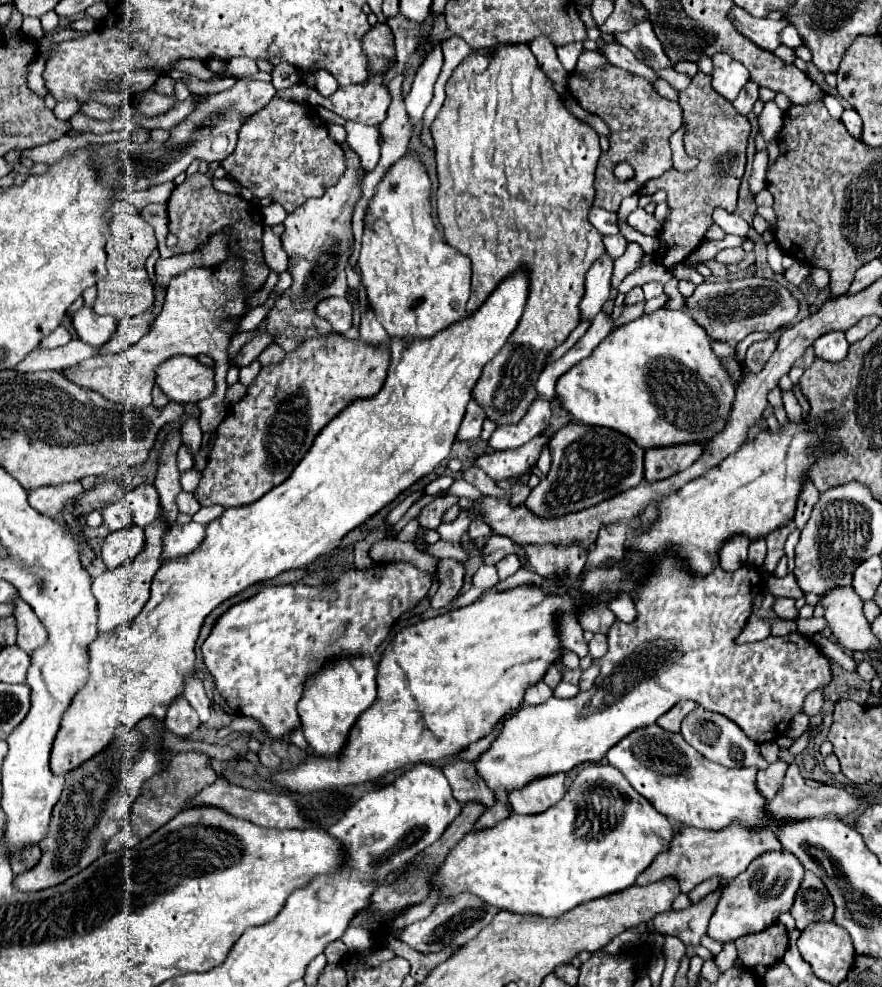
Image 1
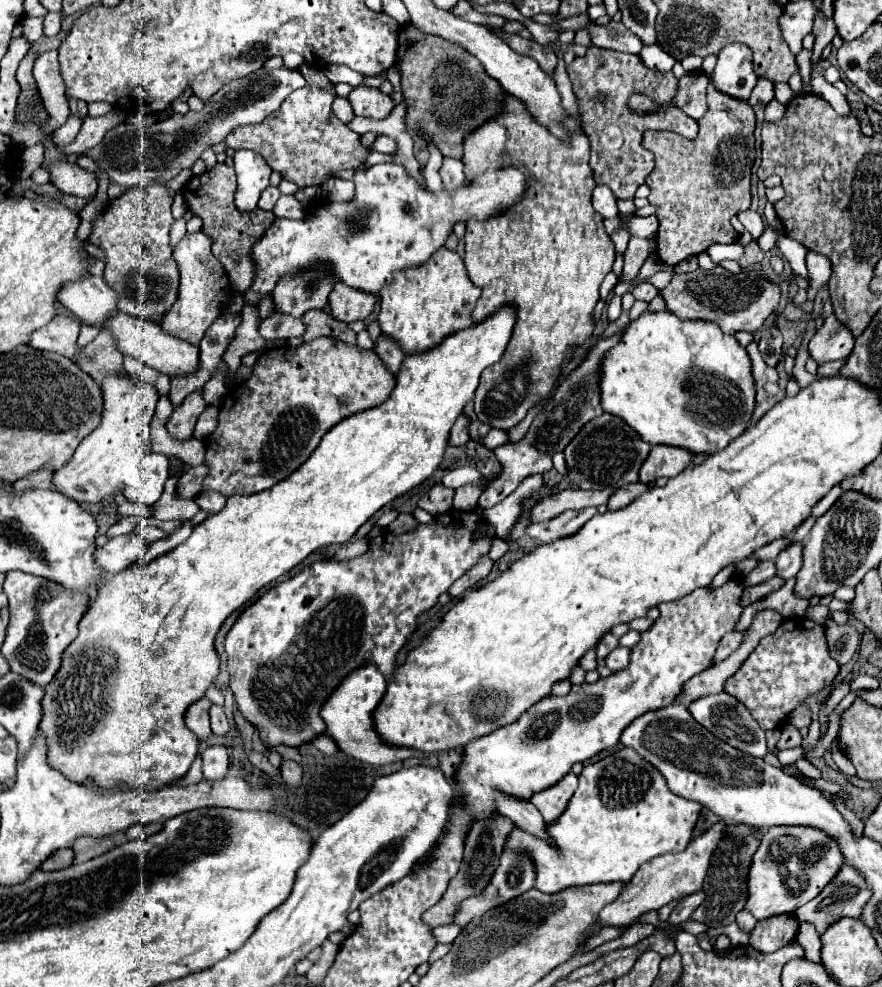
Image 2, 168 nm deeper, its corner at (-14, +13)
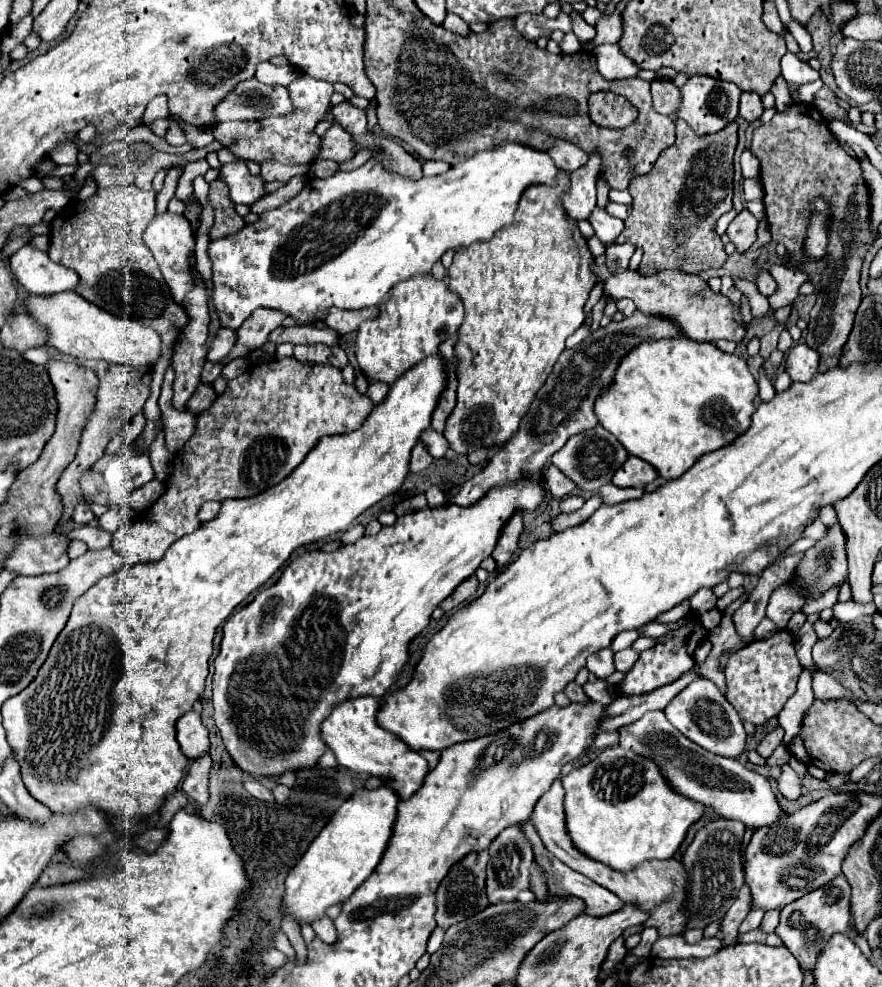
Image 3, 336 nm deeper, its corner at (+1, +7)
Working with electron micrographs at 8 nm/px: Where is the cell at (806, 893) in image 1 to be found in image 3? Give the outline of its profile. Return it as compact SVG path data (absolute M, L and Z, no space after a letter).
M839 875L821 889L807 893L805 897L793 901L781 911L781 921L775 933L781 937L785 947L799 959L803 971L813 971L817 953L821 953L825 941L829 941L833 933L847 933L847 923L851 917L849 901L851 901L851 885L843 875Z

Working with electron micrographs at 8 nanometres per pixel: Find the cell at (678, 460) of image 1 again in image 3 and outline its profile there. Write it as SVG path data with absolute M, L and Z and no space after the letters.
M629 457L625 465L615 473L613 485L617 487L645 487L659 477L657 469L639 457Z

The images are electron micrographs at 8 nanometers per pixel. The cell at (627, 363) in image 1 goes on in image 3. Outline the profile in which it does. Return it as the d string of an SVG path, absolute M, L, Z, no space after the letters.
M671 337L643 341L619 361L611 385L595 401L595 415L629 455L653 463L663 479L675 479L701 455L745 433L757 409L755 399L757 383L745 359L723 353L715 343Z

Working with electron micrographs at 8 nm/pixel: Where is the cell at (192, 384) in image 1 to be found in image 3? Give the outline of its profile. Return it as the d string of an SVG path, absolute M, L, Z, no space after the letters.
M59 293L57 297L29 297L27 311L31 317L41 321L45 329L49 329L49 345L65 355L77 359L101 359L107 363L121 363L133 369L153 369L161 357L161 339L153 329L137 321L113 317L103 309L89 305L89 301L85 301L77 293Z

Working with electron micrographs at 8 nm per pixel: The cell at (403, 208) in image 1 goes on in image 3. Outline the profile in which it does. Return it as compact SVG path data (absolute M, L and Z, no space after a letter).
M419 273L409 281L401 281L401 285L395 285L379 305L379 315L363 321L357 329L355 355L359 367L369 379L391 385L415 363L437 353L439 345L457 331L461 321L463 301L457 293L449 291L445 281L435 279L431 273Z

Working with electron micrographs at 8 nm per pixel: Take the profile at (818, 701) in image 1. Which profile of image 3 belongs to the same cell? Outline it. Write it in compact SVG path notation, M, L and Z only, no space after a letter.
M777 727L773 733L769 733L769 735L765 735L765 737L761 739L761 743L757 745L757 751L759 751L763 757L769 757L769 755L775 751L775 747L783 741L783 735L785 735L783 727Z

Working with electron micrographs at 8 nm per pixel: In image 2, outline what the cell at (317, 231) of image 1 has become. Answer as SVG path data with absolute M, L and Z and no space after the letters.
M312 269L304 271L302 275L292 275L282 279L276 289L272 291L272 301L274 301L274 311L280 311L282 315L292 315L292 317L302 317L310 309L322 309L328 303L328 295L334 289L336 281L328 275L324 269Z

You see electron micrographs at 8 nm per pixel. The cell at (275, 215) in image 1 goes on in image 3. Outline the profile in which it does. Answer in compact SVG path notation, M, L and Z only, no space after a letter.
M277 161L261 163L261 177L267 183L271 183L271 181L287 183L291 177L305 175L305 173L307 173L307 167L303 167L303 165L281 165Z

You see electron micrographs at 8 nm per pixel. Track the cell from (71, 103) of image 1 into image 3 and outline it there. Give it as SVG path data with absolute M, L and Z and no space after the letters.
M61 141L57 147L51 151L51 161L63 165L63 163L77 163L77 147L71 141Z

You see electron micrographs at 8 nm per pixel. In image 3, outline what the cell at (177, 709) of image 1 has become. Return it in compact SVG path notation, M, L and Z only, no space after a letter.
M189 711L177 719L177 741L187 757L199 757L209 751L209 731L203 727L201 717Z

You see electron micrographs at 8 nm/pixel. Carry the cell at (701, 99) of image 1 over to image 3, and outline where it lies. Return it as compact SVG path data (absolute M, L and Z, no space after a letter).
M683 119L677 123L677 141L673 147L661 151L653 169L647 175L635 175L629 183L633 197L633 211L625 219L625 229L617 243L633 243L643 249L639 271L653 275L663 269L679 269L687 273L701 273L709 267L721 267L727 261L727 253L719 235L711 231L715 221L727 213L733 197L733 153L737 147L737 123L725 125L719 133L697 135Z

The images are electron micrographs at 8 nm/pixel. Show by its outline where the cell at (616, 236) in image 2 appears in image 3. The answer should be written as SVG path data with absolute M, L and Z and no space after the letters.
M595 209L593 217L589 217L589 223L595 229L595 235L599 237L599 241L603 245L613 245L619 237L619 233L623 231L623 221L617 217L611 217L607 211L603 209Z

